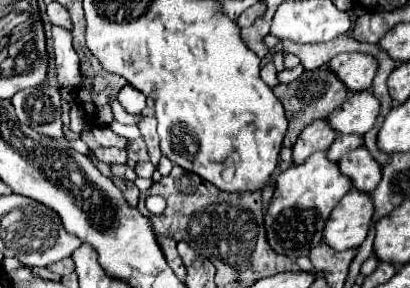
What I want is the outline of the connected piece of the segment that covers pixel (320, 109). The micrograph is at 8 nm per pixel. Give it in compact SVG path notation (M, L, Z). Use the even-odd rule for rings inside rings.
M321 66L317 70L305 70L295 82L279 84L277 88L273 88L273 92L281 100L287 120L289 120L289 130L283 140L283 146L287 146L287 148L291 148L295 144L297 136L301 134L301 130L307 124L311 124L317 118L327 118L349 96L347 86L337 78L337 74L333 74L333 70L329 70L329 66Z

